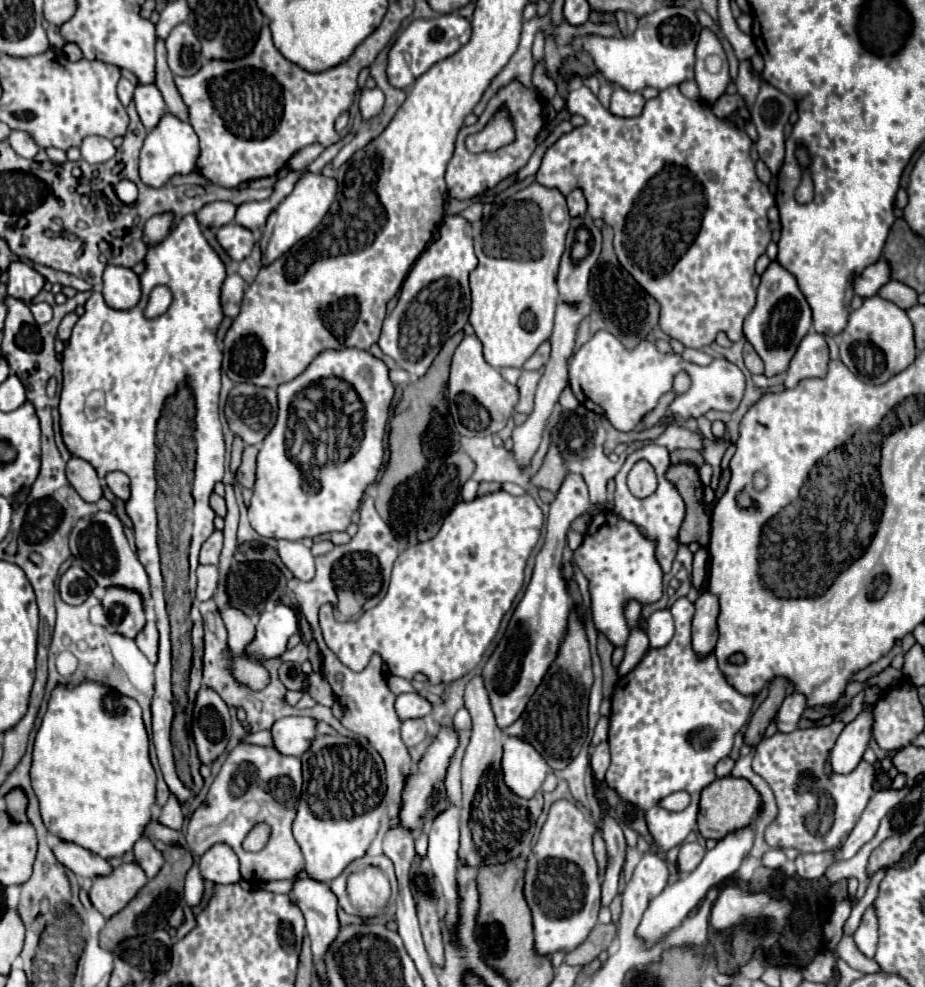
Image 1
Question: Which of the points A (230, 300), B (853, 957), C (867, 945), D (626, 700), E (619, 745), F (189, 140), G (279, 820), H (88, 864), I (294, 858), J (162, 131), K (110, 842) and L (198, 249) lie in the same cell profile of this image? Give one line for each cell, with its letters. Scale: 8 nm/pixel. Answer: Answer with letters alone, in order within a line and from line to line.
A
B
C
D E
F J
G I
H
K
L

